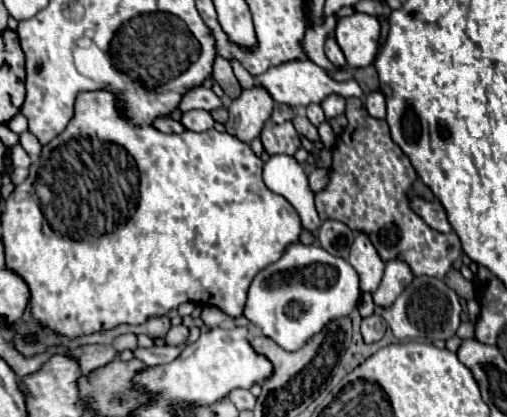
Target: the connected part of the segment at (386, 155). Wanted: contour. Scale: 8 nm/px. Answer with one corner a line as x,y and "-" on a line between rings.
358,97
346,99
346,119
348,125
332,155
330,181
314,195
318,215
322,219
342,221
350,229
366,233
384,263
402,259
416,277
428,275
444,279
452,263
462,255
458,235
454,231
436,233
408,205
408,195
418,175
410,159
390,139
386,121
370,117

